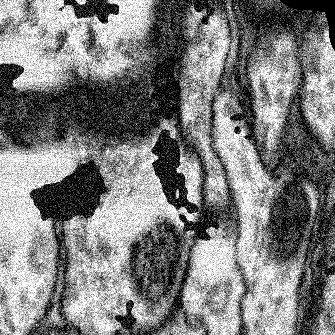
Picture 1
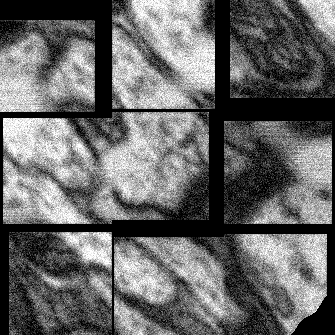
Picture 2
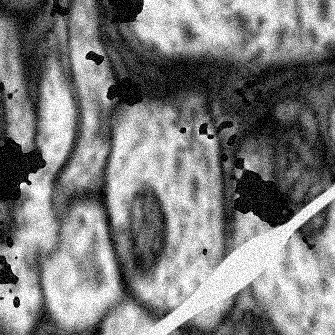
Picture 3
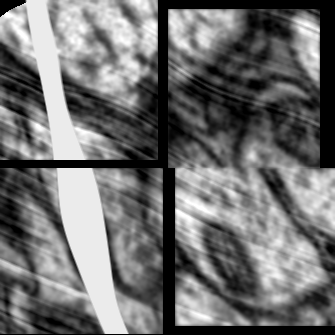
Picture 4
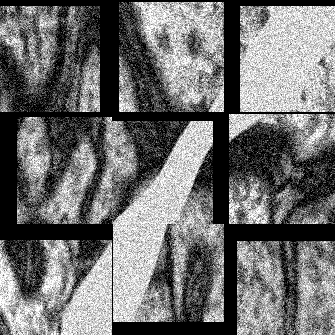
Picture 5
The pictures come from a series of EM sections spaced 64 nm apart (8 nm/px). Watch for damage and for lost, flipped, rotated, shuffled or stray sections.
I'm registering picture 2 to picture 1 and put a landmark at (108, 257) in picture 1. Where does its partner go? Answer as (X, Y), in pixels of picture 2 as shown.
(135, 96)

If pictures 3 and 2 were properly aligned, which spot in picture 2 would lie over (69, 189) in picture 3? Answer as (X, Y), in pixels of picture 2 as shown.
(78, 190)

